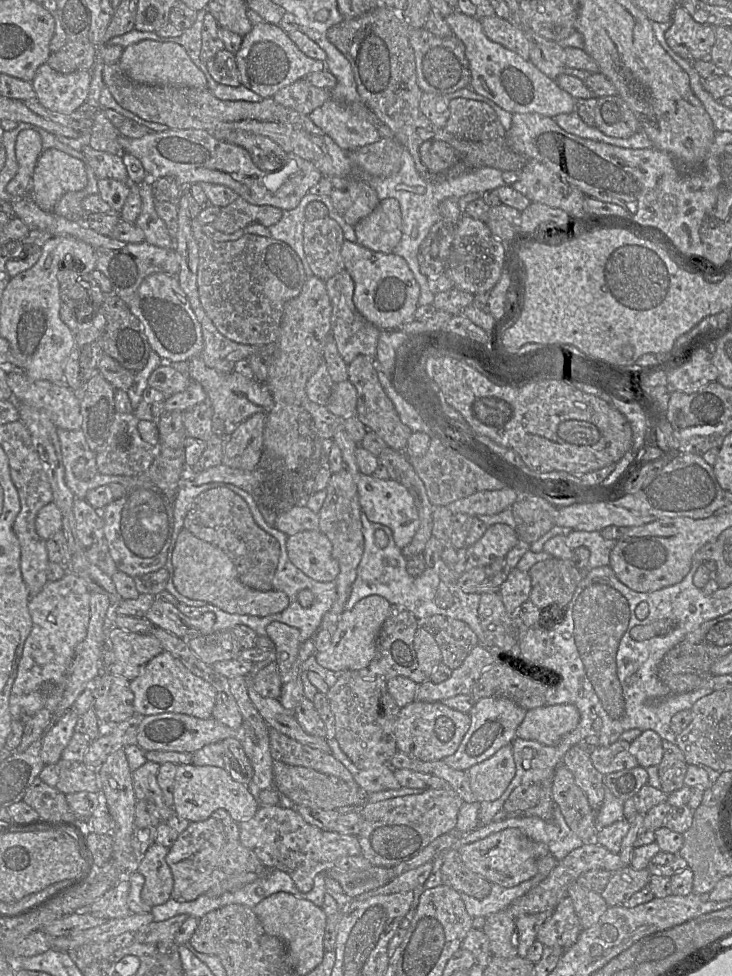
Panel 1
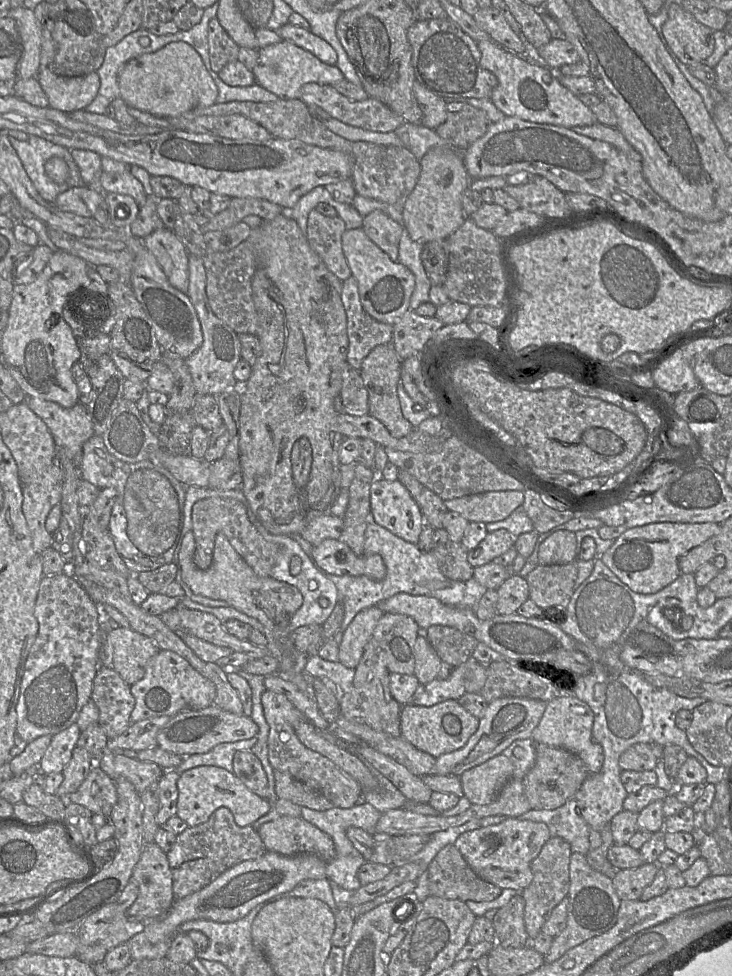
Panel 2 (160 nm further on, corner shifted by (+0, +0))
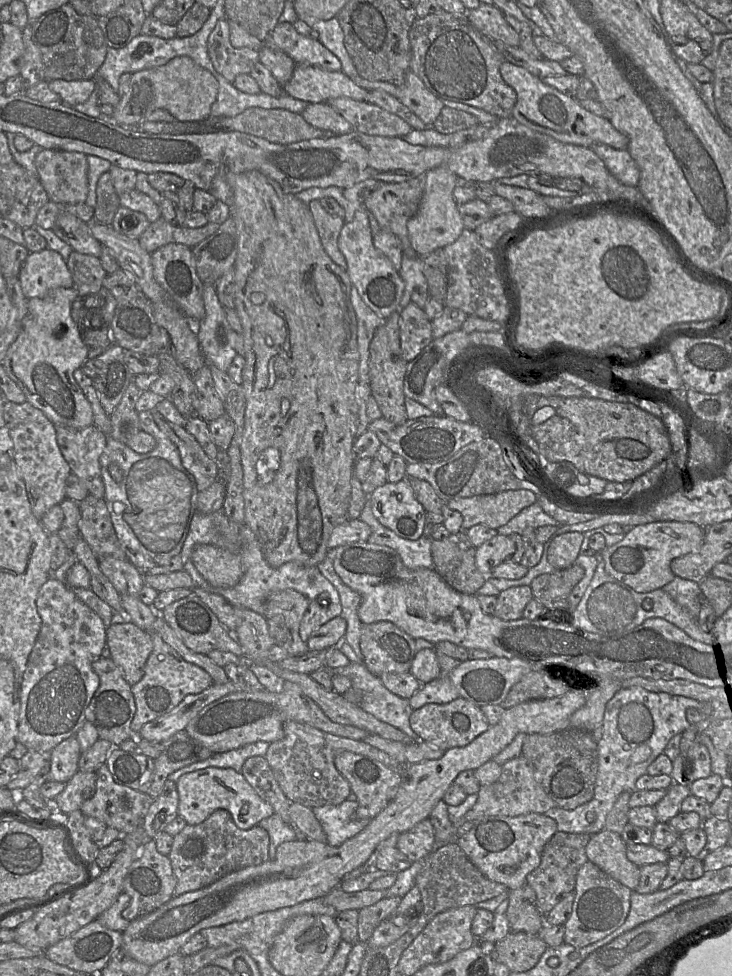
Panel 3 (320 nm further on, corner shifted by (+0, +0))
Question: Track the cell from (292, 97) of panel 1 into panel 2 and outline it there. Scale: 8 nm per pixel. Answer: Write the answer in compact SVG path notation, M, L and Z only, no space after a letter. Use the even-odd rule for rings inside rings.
M308 83L301 87L298 99L307 106L317 105L332 118L371 132L394 132L404 121L389 107L374 98L351 101L330 85Z

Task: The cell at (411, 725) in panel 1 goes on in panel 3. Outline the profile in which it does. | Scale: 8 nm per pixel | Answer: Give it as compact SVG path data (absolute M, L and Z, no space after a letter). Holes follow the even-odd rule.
M462 697L445 704L425 704L412 711L409 723L419 740L444 751L468 745L490 726L480 706Z

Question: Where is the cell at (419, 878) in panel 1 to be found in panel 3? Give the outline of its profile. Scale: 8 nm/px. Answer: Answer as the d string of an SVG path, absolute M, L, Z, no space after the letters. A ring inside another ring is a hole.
M387 897L377 903L359 910L359 941L367 943L376 928L398 907L402 897Z

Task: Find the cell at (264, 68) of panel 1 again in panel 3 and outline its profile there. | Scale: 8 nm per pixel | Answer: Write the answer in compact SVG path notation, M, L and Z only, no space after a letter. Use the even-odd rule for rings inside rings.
M296 65L282 92L308 103L327 102L329 99L347 97L365 101L368 91L356 85L340 71L328 71L316 66Z

